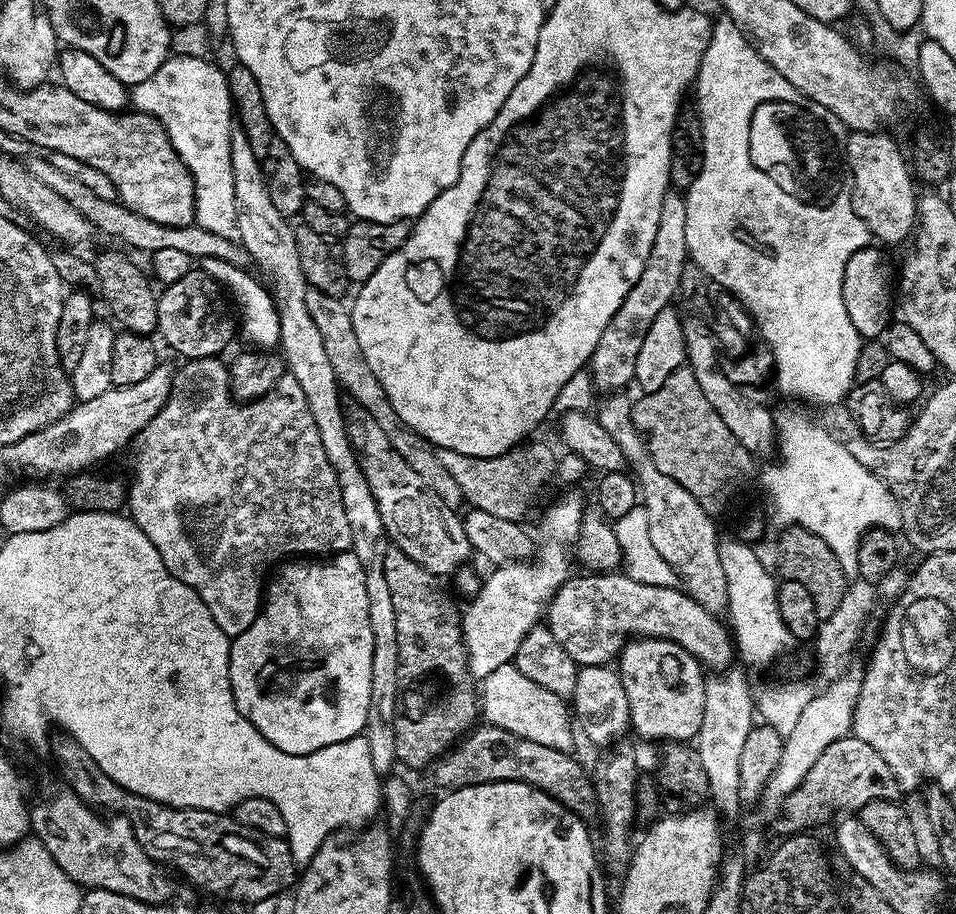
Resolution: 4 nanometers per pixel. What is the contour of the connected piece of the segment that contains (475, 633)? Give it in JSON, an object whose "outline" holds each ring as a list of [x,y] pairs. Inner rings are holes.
{"outline":[[[578,493],[562,497],[545,514],[540,524],[544,541],[539,541],[534,559],[497,565],[492,570],[494,572],[483,579],[480,590],[467,603],[469,606],[461,615],[464,647],[468,651],[468,671],[473,679],[483,680],[500,666],[511,663],[522,638],[541,621],[553,594],[569,578],[569,546],[576,543],[585,511],[586,505]],[[564,544],[568,544],[568,548]]]}

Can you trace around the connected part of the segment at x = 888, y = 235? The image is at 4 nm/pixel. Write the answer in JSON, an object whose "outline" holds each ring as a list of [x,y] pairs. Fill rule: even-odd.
{"outline":[[[877,130],[874,132],[852,132],[844,142],[844,159],[848,162],[848,171],[852,179],[852,211],[862,218],[869,233],[876,236],[881,245],[900,244],[913,235],[916,225],[916,201],[917,192],[912,190],[914,178],[910,173],[909,165],[906,163],[906,156],[900,153],[900,148],[887,136],[887,131]]]}

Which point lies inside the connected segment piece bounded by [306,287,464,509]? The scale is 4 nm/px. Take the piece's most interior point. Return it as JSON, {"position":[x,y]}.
{"position":[334,319]}

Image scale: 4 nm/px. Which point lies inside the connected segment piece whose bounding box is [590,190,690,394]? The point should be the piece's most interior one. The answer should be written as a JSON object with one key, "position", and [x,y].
{"position":[612,365]}

